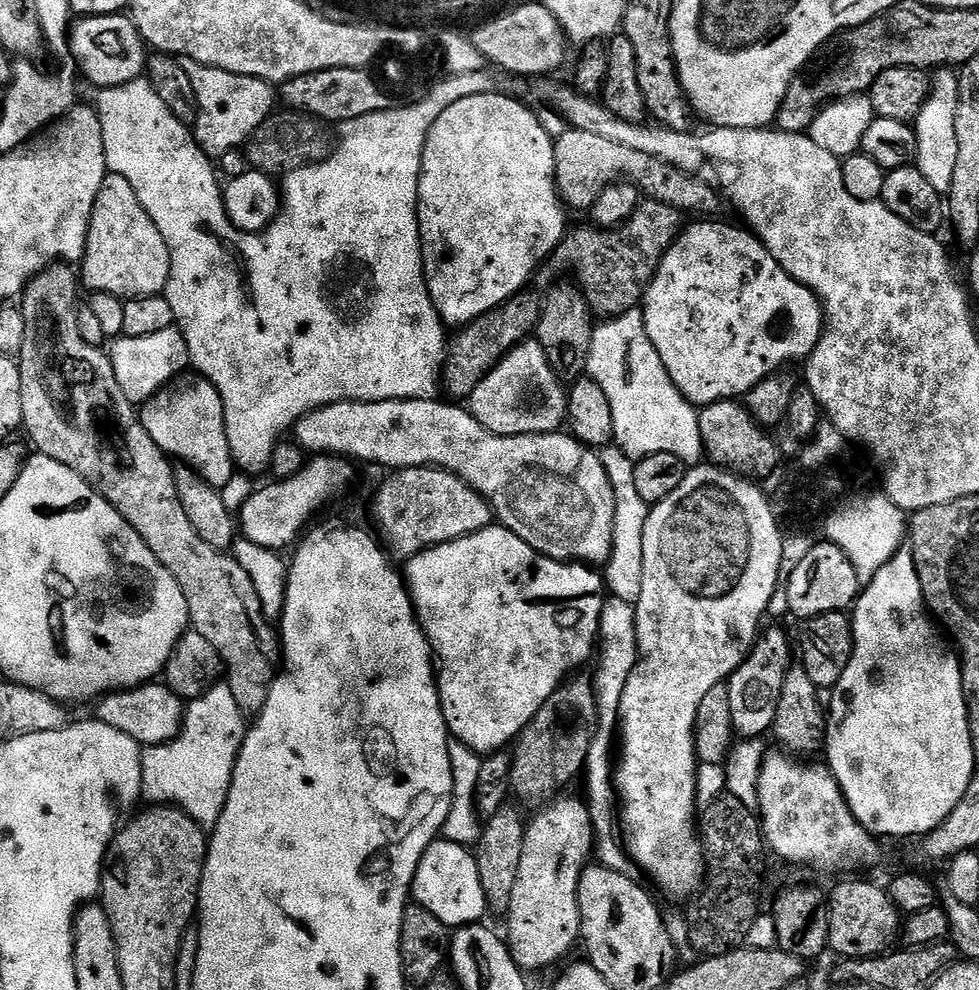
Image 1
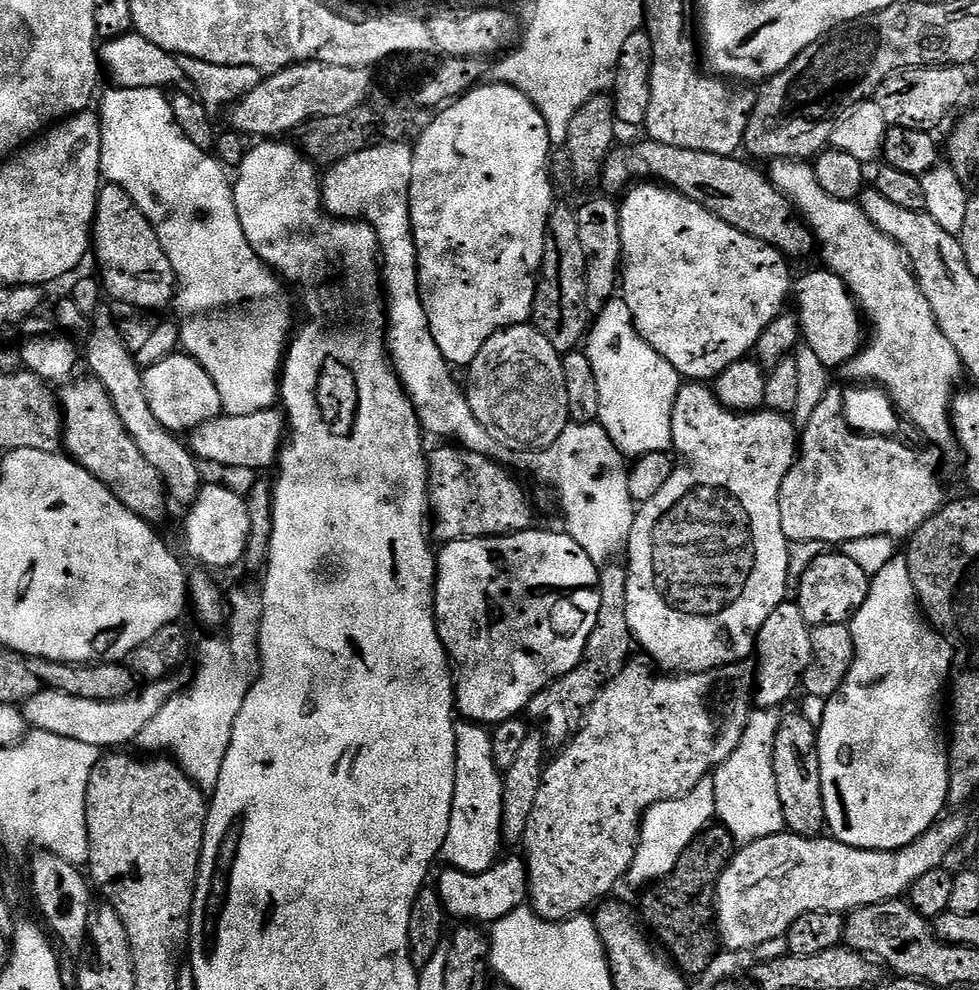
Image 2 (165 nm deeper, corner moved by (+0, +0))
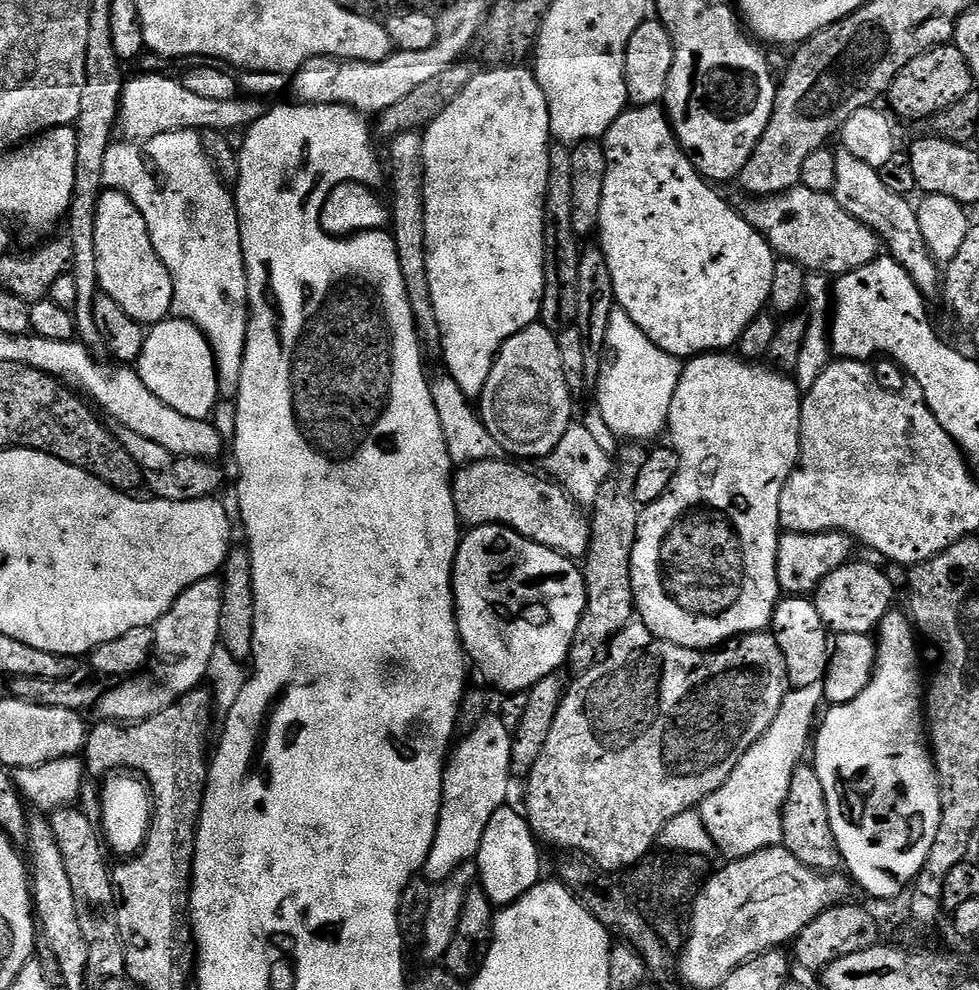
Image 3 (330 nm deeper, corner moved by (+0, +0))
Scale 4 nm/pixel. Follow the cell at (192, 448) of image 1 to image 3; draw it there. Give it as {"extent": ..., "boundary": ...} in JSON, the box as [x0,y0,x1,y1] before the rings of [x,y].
{"extent":[138,318,221,420],"boundary":[[[169,318],[151,325],[144,337],[142,354],[138,361],[142,382],[170,410],[186,414],[186,418],[207,420],[221,399],[220,375],[216,372],[216,359],[204,332],[191,320]]]}

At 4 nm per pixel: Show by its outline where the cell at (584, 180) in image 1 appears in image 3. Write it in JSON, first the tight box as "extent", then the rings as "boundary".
{"extent":[738,186,882,278],"boundary":[[[797,186],[780,192],[777,196],[753,196],[738,204],[740,217],[756,232],[760,233],[777,257],[798,262],[809,273],[820,272],[829,278],[839,278],[866,266],[870,261],[877,259],[882,252],[882,241],[873,228],[858,222],[833,198],[831,192],[819,192],[803,186]]]}

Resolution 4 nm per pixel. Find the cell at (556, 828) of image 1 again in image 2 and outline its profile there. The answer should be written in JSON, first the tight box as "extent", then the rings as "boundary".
{"extent":[522,659,756,920],"boundary":[[[751,659],[739,660],[736,664],[727,664],[711,672],[695,674],[659,674],[655,676],[647,663],[629,662],[624,669],[612,677],[596,695],[596,701],[585,711],[583,721],[576,733],[567,744],[563,745],[560,757],[549,763],[544,769],[544,777],[538,790],[538,799],[534,801],[534,810],[530,813],[526,834],[522,841],[523,855],[528,865],[528,900],[530,907],[537,916],[544,920],[566,920],[570,916],[583,913],[587,904],[595,905],[603,901],[607,892],[616,888],[619,880],[627,877],[634,862],[636,848],[639,846],[641,817],[648,808],[668,799],[678,799],[690,794],[703,779],[711,777],[730,754],[742,742],[742,734],[746,730],[746,722],[754,710],[754,689],[756,686],[756,665]]]}

